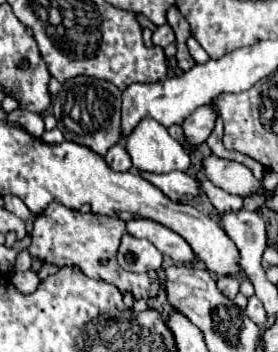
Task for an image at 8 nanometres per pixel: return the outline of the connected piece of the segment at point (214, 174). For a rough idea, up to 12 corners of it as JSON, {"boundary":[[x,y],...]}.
{"boundary":[[209,154],[203,172],[229,194],[259,194],[259,180],[233,160]]}

